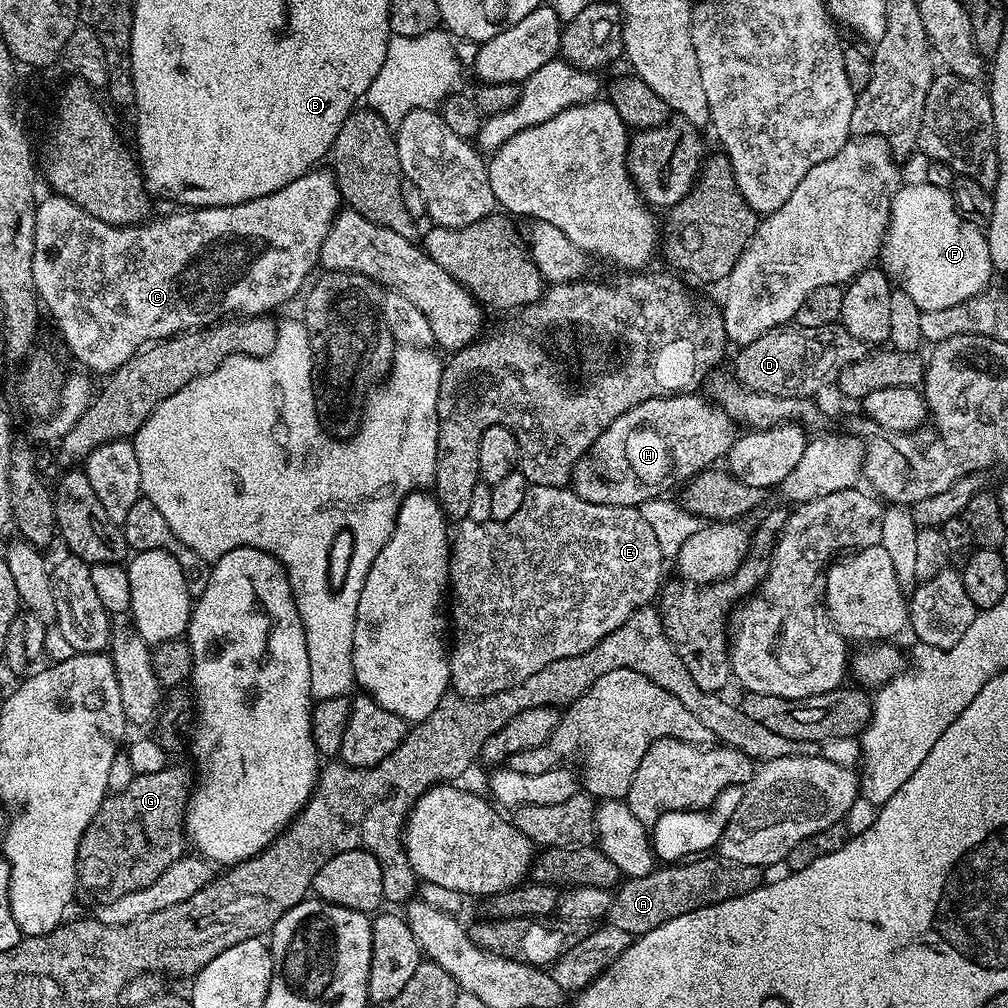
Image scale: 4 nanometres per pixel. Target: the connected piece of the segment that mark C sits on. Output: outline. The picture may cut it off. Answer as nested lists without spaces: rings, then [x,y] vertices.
[[[313,170],[307,172],[302,178],[290,182],[290,186],[282,186],[282,190],[274,190],[274,194],[266,194],[262,198],[254,198],[250,202],[231,204],[221,208],[193,208],[191,210],[172,210],[169,216],[161,220],[149,219],[143,224],[133,224],[130,228],[115,228],[82,210],[74,202],[64,196],[48,194],[36,205],[36,225],[34,226],[34,286],[37,297],[50,315],[56,319],[72,356],[89,373],[104,372],[111,374],[118,370],[142,348],[149,344],[165,340],[168,336],[177,336],[180,332],[192,332],[196,328],[206,328],[210,324],[223,321],[225,318],[235,317],[237,314],[244,316],[263,316],[275,313],[275,308],[283,306],[287,300],[292,300],[301,295],[306,281],[313,275],[312,267],[317,267],[322,250],[322,242],[330,230],[332,220],[337,212],[341,211],[342,201],[340,191],[336,185],[336,178],[331,171]]]

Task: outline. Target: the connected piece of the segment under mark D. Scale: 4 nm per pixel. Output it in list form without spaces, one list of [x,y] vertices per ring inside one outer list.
[[[837,322],[817,328],[772,328],[762,334],[762,338],[754,338],[754,342],[743,345],[737,352],[740,353],[732,364],[732,372],[737,382],[744,387],[741,389],[757,396],[812,398],[831,380],[833,383],[845,366],[861,360],[866,354],[866,345]]]

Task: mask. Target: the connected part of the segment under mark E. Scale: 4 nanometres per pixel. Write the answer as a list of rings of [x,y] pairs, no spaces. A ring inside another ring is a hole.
[[[533,484],[529,487],[526,498],[522,498],[522,507],[518,510],[518,514],[514,514],[514,518],[509,520],[487,520],[485,524],[479,524],[473,520],[466,519],[459,521],[457,530],[450,540],[450,555],[448,558],[448,582],[450,585],[450,604],[452,600],[452,616],[450,612],[450,688],[455,695],[465,696],[467,700],[477,700],[483,696],[496,696],[500,692],[508,692],[514,686],[518,686],[522,682],[526,682],[526,678],[530,678],[534,674],[538,674],[538,670],[542,670],[550,662],[558,662],[562,658],[574,658],[581,656],[586,650],[590,650],[594,646],[598,646],[598,642],[602,642],[602,638],[606,638],[606,634],[610,634],[614,630],[618,630],[618,626],[622,626],[626,622],[626,618],[630,618],[630,614],[634,614],[638,609],[651,605],[657,599],[658,593],[662,587],[664,576],[664,565],[666,565],[665,556],[659,549],[660,537],[656,536],[654,530],[650,528],[645,518],[642,518],[637,507],[635,508],[619,508],[618,506],[610,506],[609,504],[595,504],[594,502],[586,502],[582,498],[578,498],[578,494],[569,490],[567,487],[540,486]]]

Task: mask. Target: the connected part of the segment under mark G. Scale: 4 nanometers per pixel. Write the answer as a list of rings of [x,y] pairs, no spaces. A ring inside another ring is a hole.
[[[166,766],[162,770],[137,774],[120,792],[105,796],[98,814],[92,816],[90,826],[82,834],[76,859],[76,882],[81,893],[89,892],[96,902],[105,904],[122,894],[142,890],[156,882],[160,875],[186,854],[184,814],[188,806],[190,789],[194,784],[191,771]]]

